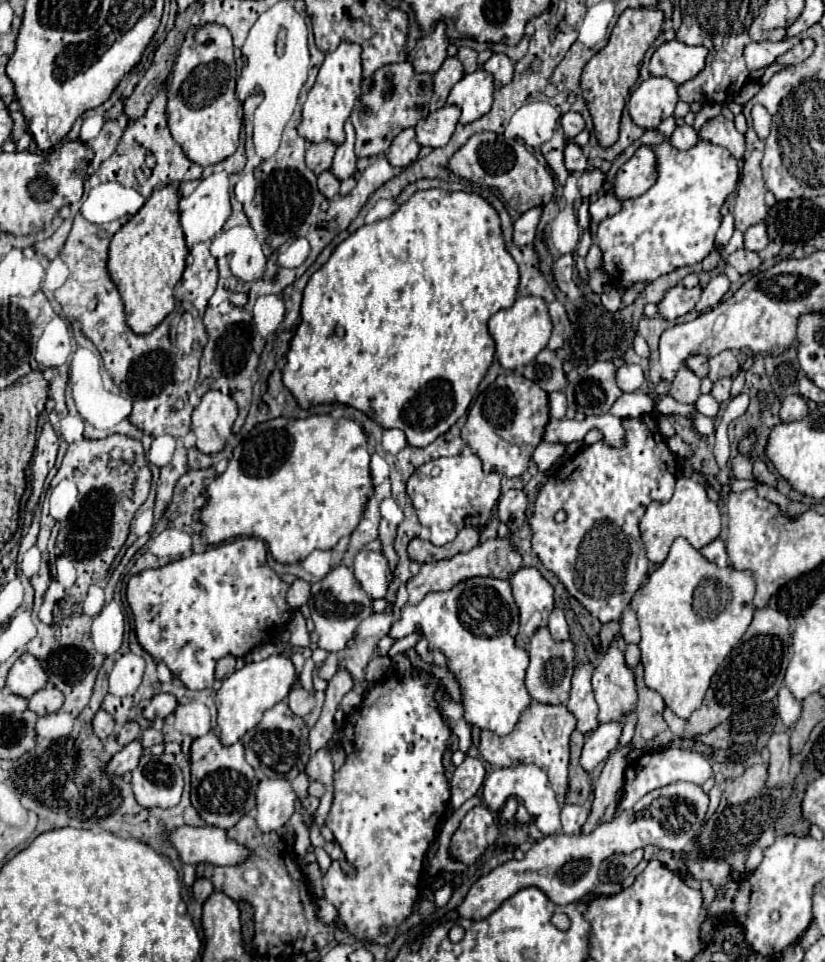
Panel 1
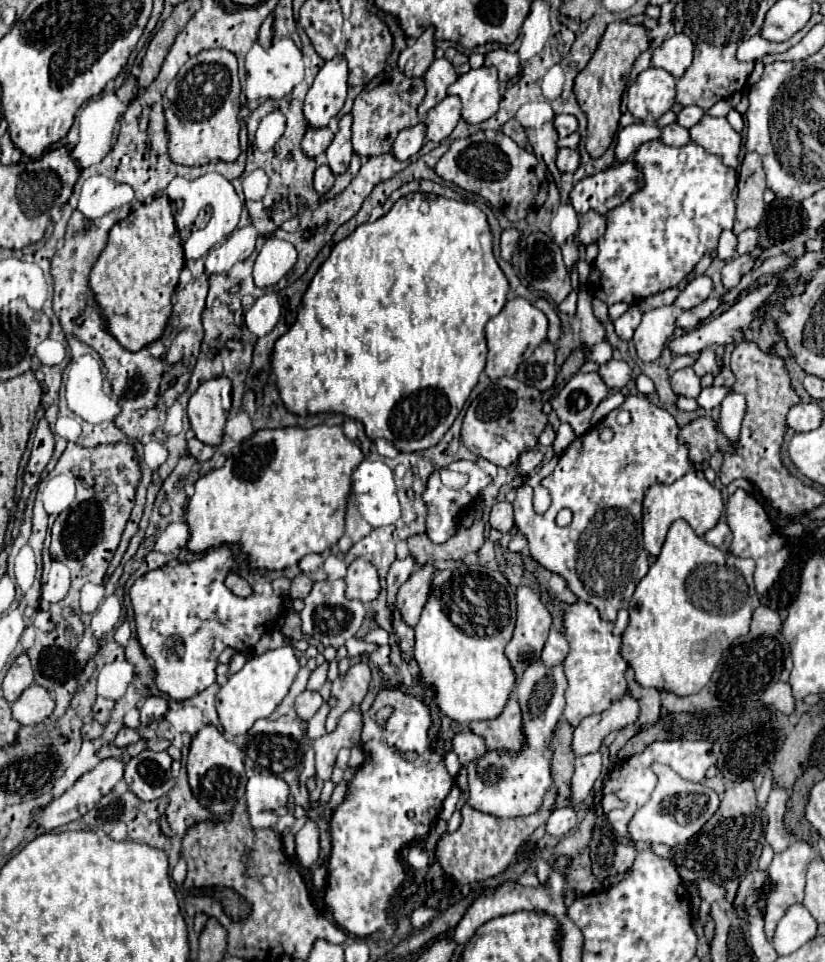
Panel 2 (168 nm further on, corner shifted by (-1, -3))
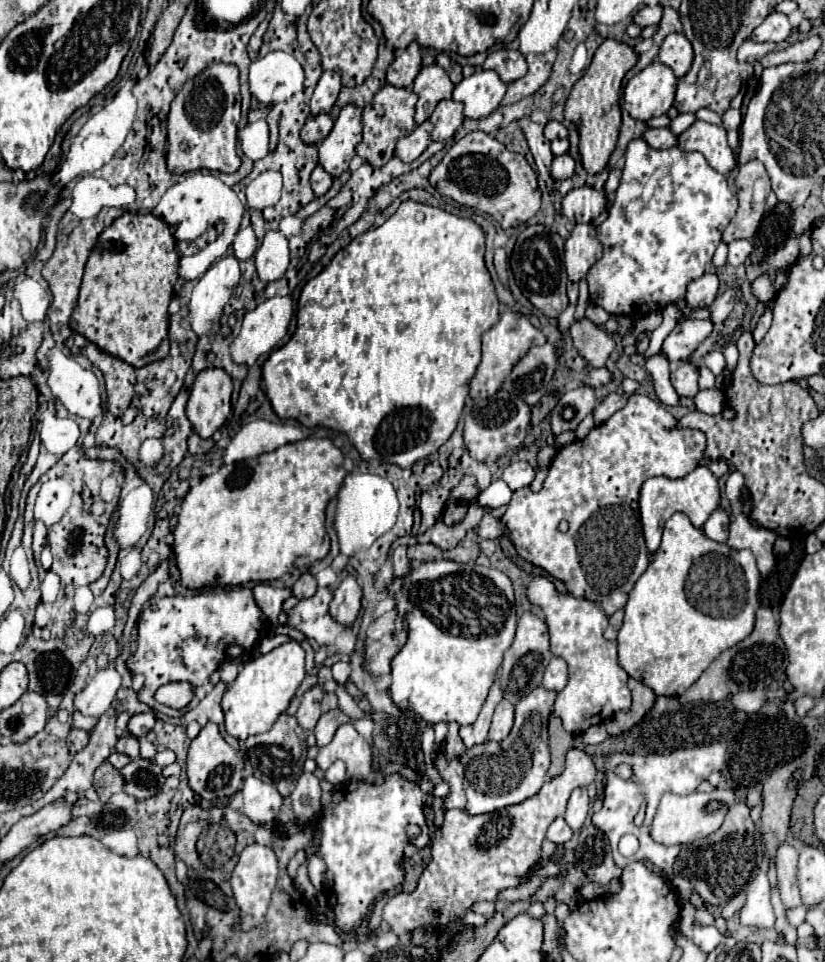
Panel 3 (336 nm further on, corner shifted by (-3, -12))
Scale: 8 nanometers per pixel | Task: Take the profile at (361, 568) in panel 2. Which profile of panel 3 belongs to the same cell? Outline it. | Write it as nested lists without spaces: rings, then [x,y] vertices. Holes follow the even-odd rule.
[[[353,575],[345,577],[339,583],[339,587],[335,589],[335,597],[329,605],[333,619],[343,625],[351,625],[359,615],[361,597],[363,597],[363,591],[361,591],[361,585],[357,583],[357,579],[353,579]]]

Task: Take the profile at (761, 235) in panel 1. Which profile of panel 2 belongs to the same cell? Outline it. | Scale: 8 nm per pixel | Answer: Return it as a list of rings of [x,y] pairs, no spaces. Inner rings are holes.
[[[745,230],[737,234],[737,254],[749,254],[757,246],[757,230]]]

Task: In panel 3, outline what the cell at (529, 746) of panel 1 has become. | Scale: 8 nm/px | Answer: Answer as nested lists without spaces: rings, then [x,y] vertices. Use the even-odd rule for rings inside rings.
[[[503,699],[497,707],[495,707],[495,715],[493,715],[493,723],[489,729],[489,741],[499,743],[501,739],[505,739],[505,735],[509,735],[513,727],[513,705]]]

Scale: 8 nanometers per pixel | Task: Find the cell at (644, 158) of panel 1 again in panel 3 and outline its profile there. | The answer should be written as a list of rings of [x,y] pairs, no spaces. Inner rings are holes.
[[[583,185],[569,191],[563,197],[561,213],[571,223],[591,223],[595,217],[607,211],[607,203],[609,203],[609,197],[605,191]]]

